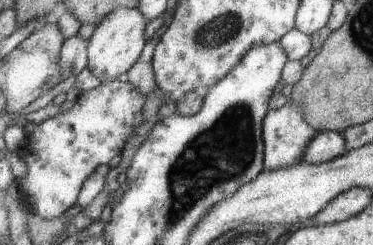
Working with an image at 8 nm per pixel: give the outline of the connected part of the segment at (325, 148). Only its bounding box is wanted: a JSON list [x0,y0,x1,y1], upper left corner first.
[301,131,346,165]

